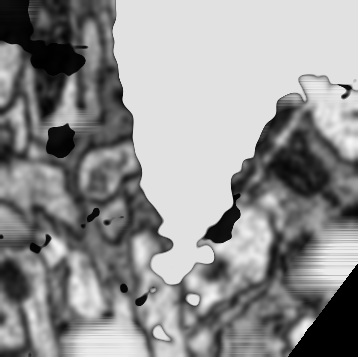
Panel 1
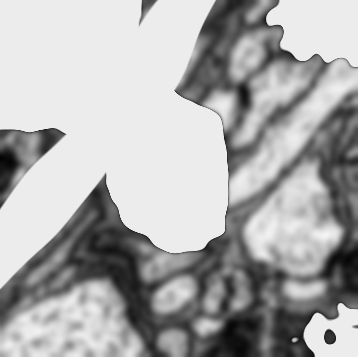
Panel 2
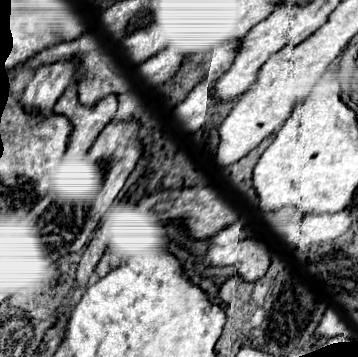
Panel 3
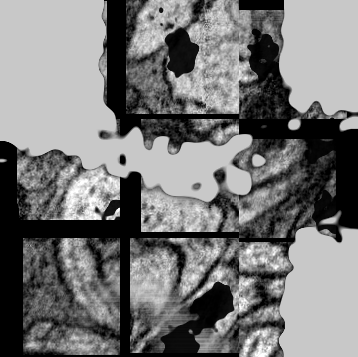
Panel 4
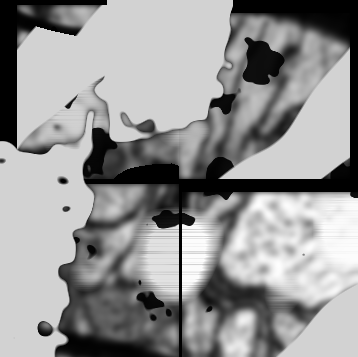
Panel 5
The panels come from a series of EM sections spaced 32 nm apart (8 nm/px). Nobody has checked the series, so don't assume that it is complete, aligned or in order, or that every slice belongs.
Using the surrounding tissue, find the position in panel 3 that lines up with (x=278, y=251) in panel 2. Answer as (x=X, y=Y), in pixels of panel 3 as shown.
(x=303, y=188)

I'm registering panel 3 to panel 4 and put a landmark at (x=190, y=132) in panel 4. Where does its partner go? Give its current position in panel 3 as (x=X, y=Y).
(x=182, y=245)

